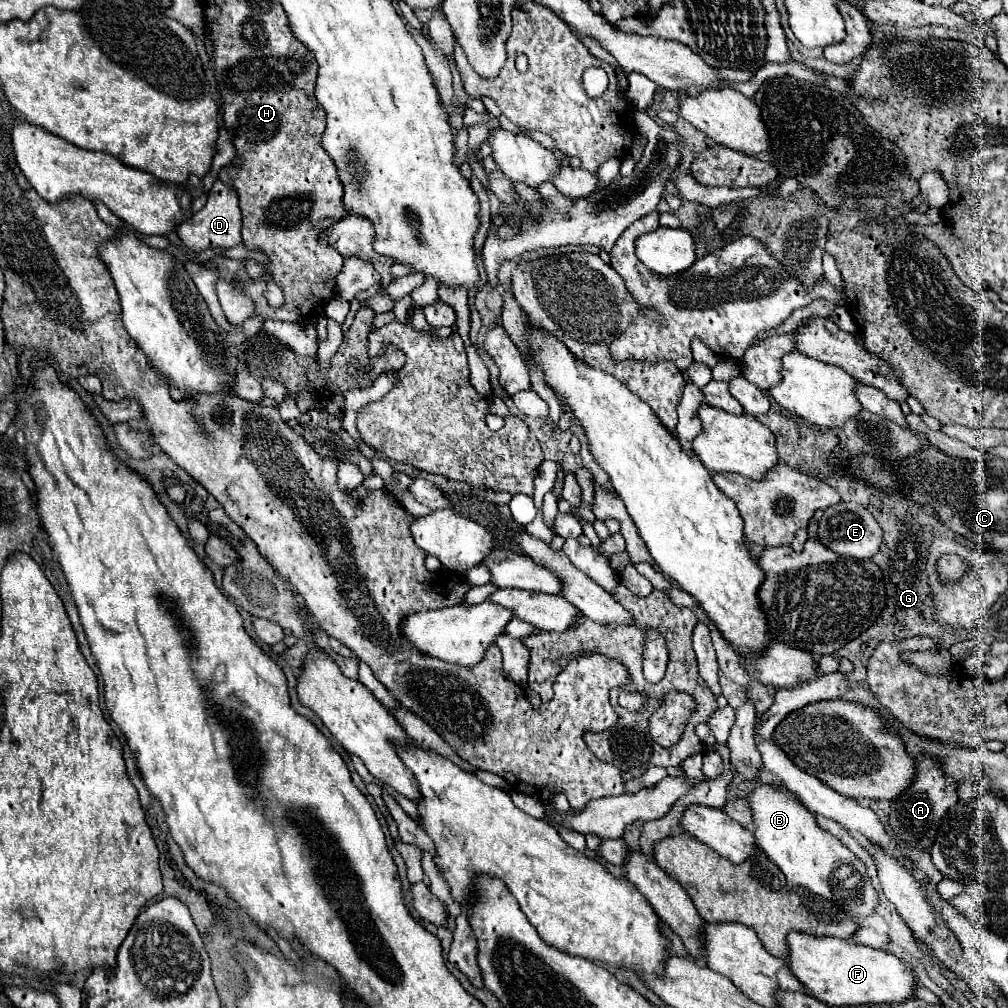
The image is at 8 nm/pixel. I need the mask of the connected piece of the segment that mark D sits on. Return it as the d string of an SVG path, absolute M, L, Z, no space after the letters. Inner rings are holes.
M218 179L208 193L208 201L206 201L204 209L198 211L188 221L182 221L176 229L176 235L188 251L200 253L210 247L226 247L228 249L228 247L238 245L242 241L240 227L242 227L242 215L240 215L240 207L238 207L238 195L230 185L224 185Z

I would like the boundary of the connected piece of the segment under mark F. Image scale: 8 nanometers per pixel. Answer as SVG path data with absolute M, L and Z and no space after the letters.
M798 931L788 933L786 945L788 969L802 983L806 993L814 999L822 999L828 1007L900 1003L914 995L914 975L910 965L888 951L848 943L838 937L814 937Z

